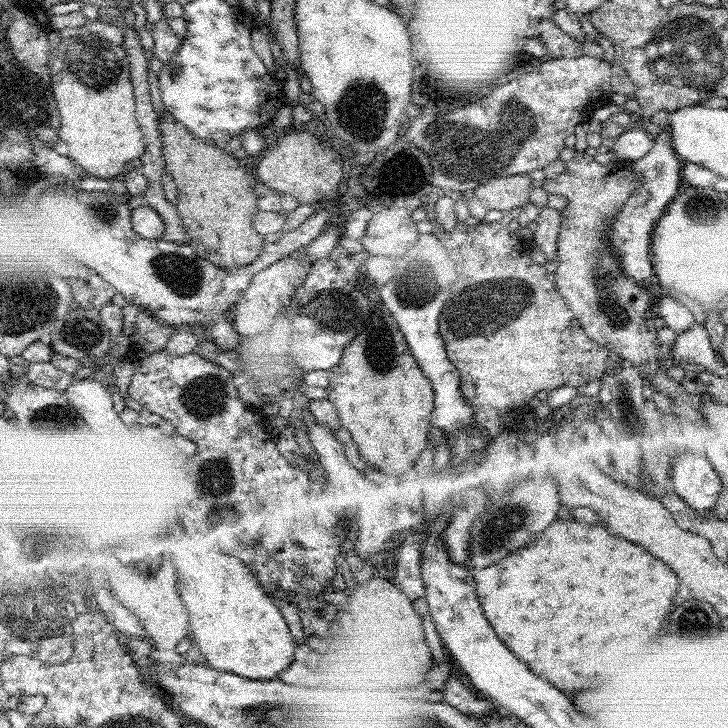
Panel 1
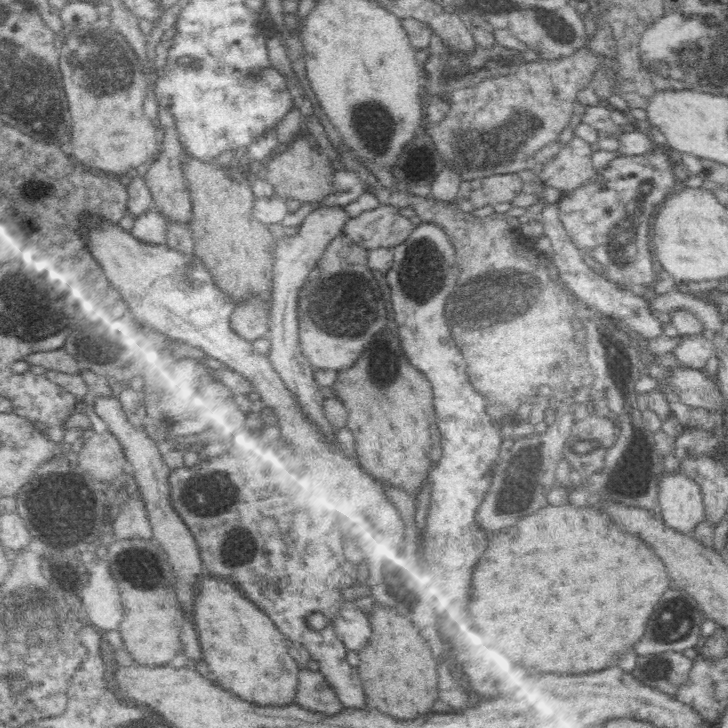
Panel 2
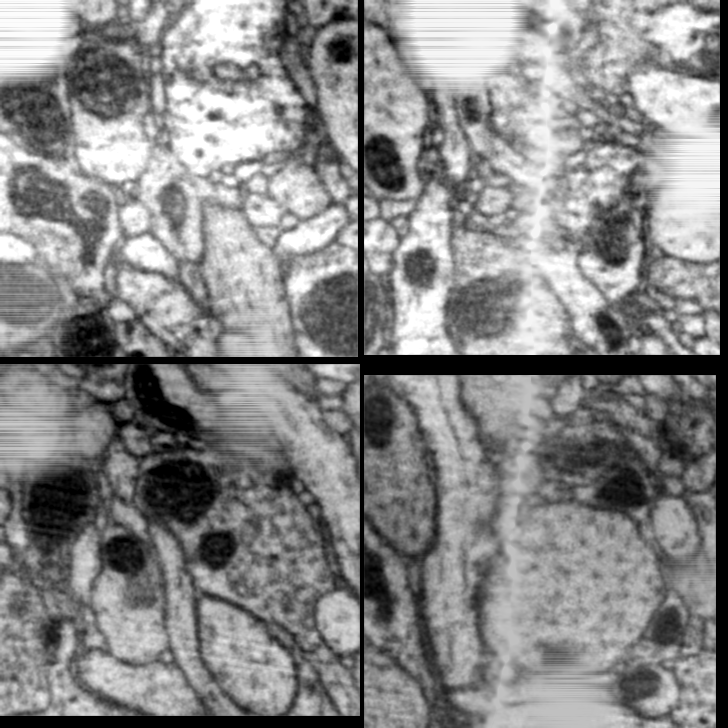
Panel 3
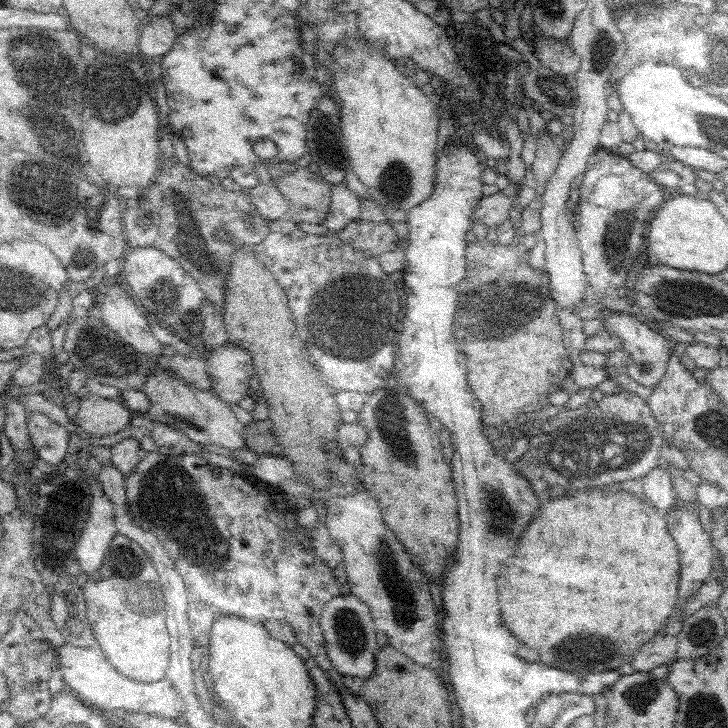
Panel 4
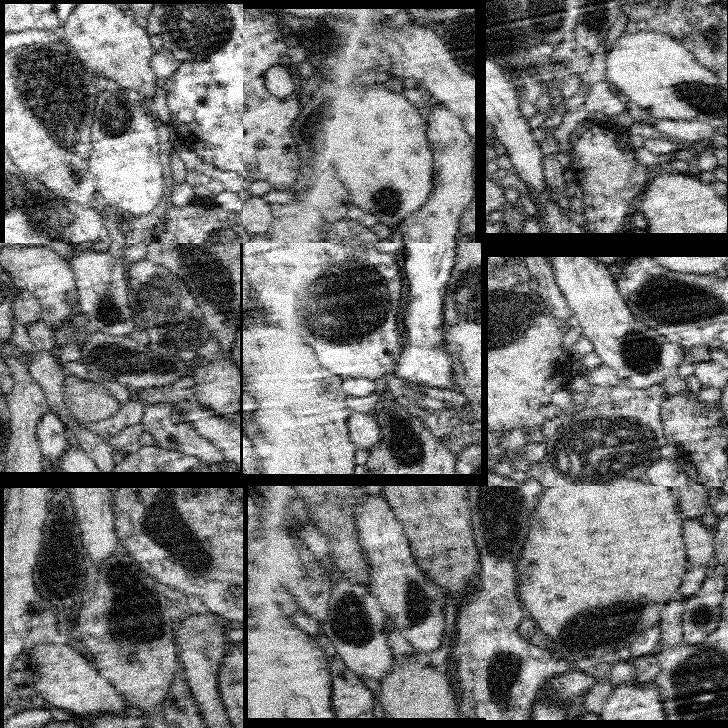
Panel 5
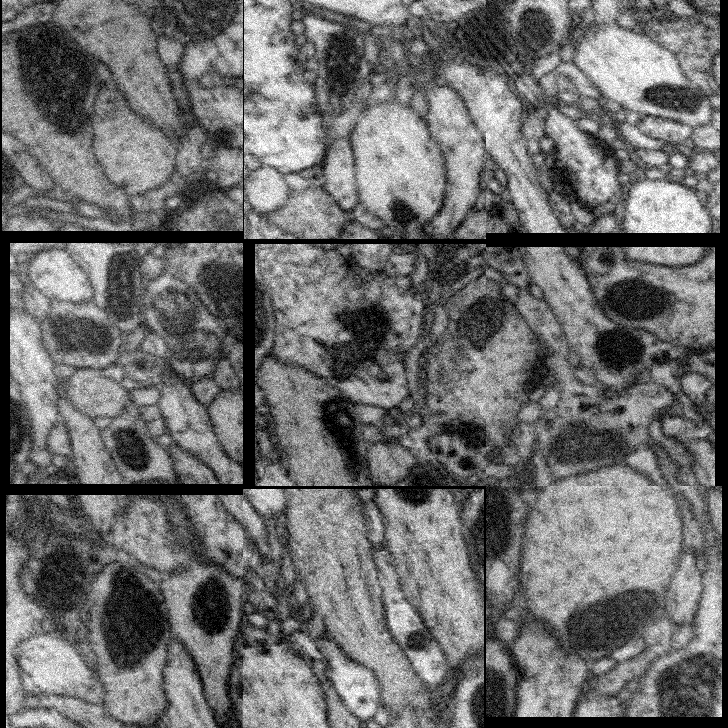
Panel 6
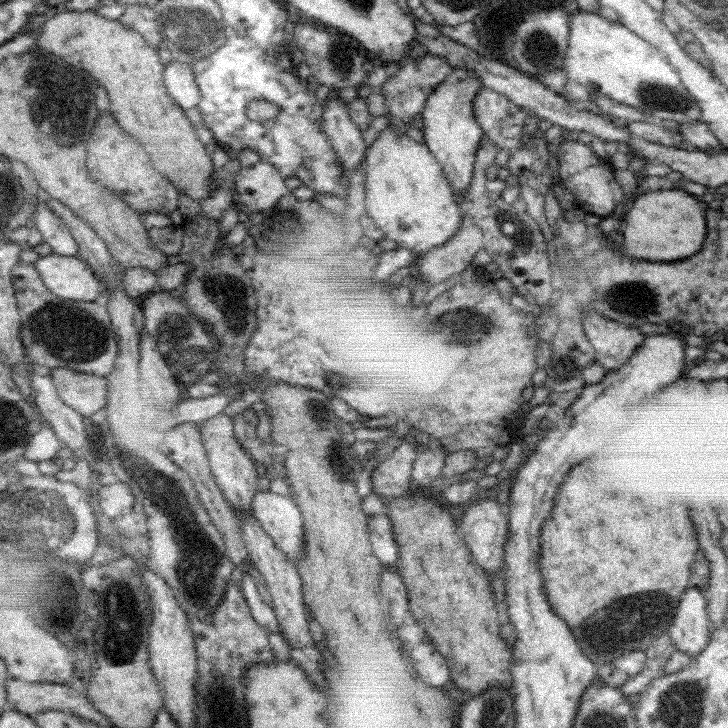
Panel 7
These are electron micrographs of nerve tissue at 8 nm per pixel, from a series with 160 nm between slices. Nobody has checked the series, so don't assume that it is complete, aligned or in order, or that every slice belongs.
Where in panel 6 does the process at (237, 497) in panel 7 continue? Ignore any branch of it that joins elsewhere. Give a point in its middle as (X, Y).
(231, 415)

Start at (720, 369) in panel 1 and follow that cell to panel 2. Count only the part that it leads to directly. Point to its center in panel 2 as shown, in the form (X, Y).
(694, 351)

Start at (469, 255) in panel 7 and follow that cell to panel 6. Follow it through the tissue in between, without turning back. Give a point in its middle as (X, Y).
(478, 225)

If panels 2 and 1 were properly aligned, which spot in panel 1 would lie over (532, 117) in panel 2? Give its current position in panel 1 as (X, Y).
(530, 124)

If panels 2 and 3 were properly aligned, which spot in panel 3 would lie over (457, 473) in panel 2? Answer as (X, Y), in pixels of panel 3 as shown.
(451, 499)

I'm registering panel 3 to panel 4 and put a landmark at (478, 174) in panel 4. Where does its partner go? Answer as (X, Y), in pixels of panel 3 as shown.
(469, 173)

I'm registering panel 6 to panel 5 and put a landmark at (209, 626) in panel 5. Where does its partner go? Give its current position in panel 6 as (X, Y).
(212, 624)

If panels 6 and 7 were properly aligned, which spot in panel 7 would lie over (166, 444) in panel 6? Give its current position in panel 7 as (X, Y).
(157, 446)

